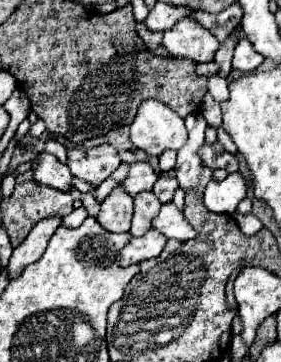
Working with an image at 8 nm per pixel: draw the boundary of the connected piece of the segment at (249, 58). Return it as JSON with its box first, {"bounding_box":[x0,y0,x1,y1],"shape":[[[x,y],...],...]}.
{"bounding_box":[233,37,263,73],"shape":[[[243,37],[243,39],[237,43],[237,47],[235,47],[233,69],[247,73],[247,71],[257,69],[261,63],[263,63],[263,55],[259,55],[259,53],[253,49],[251,41]]]}

